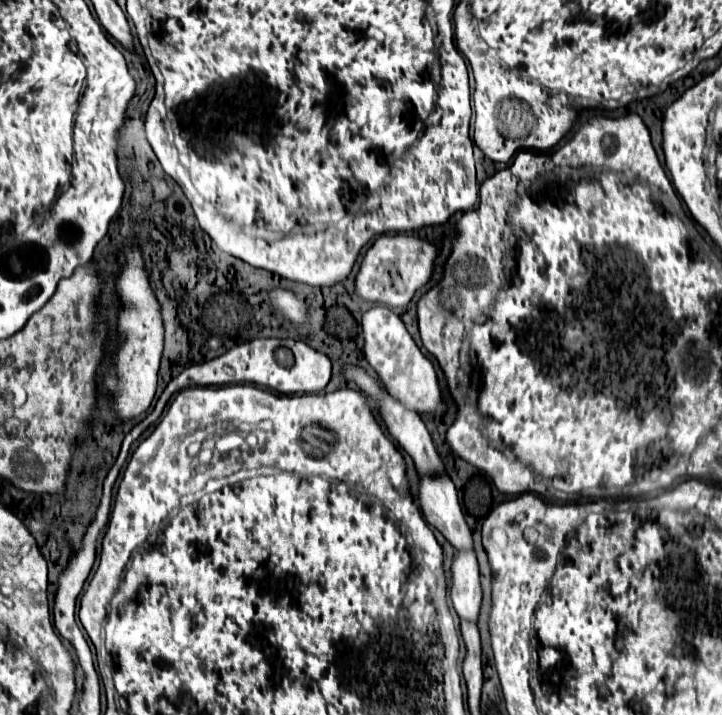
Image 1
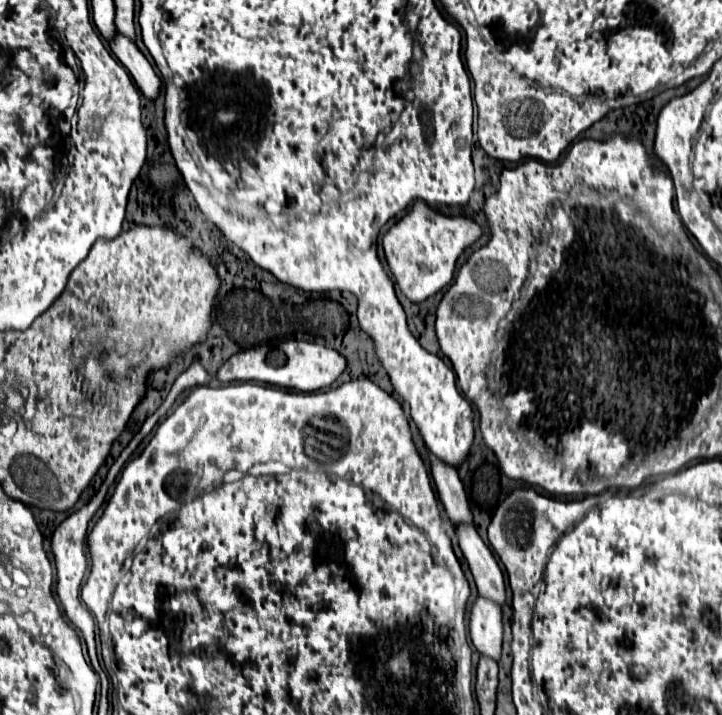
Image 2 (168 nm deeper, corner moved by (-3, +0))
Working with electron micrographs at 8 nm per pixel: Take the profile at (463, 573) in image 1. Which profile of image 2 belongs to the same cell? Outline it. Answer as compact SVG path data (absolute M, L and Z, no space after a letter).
M479 596L471 608L469 632L477 652L499 662L501 646L503 646L501 608L497 608L497 604L493 604L491 600Z

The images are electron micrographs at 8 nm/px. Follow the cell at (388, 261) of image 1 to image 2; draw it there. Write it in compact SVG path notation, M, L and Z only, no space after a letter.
M417 200L411 212L395 222L389 232L383 236L383 248L387 264L393 272L395 284L401 292L413 300L421 302L429 296L447 288L453 280L455 266L459 256L481 238L481 226L467 216L445 216L435 208L429 208L425 202Z

